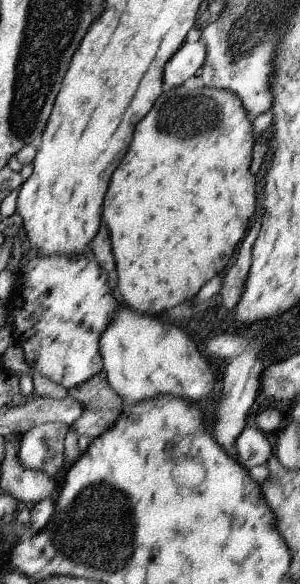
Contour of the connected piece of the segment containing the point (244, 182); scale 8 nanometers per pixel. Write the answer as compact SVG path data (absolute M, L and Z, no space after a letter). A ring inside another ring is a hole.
M212 87L200 88L200 90L186 90L186 88L174 88L160 96L160 102L156 102L156 110L140 122L140 130L136 130L136 142L130 144L128 154L116 168L110 180L110 188L104 198L104 222L112 234L112 250L116 258L116 272L118 286L115 295L129 309L138 313L158 316L158 312L170 310L186 300L192 300L206 282L210 282L218 272L226 268L232 254L236 252L238 242L244 238L250 220L256 212L256 178L250 172L250 160L252 160L252 146L254 146L254 132L252 124L246 118L246 112L242 108L242 100L230 89L213 89Z

